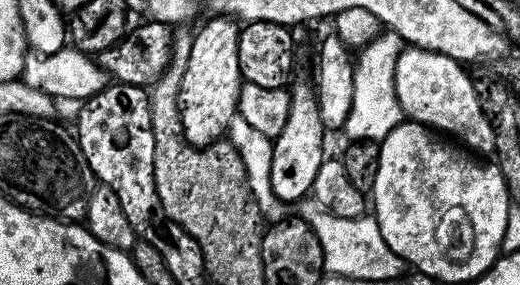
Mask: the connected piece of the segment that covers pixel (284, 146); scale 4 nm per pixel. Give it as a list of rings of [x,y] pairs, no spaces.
[[[295,86],[291,90],[291,112],[287,116],[287,128],[283,128],[281,135],[272,143],[273,159],[269,162],[269,186],[275,197],[297,204],[312,191],[315,184],[315,176],[326,157],[327,131],[321,122],[314,87]]]

